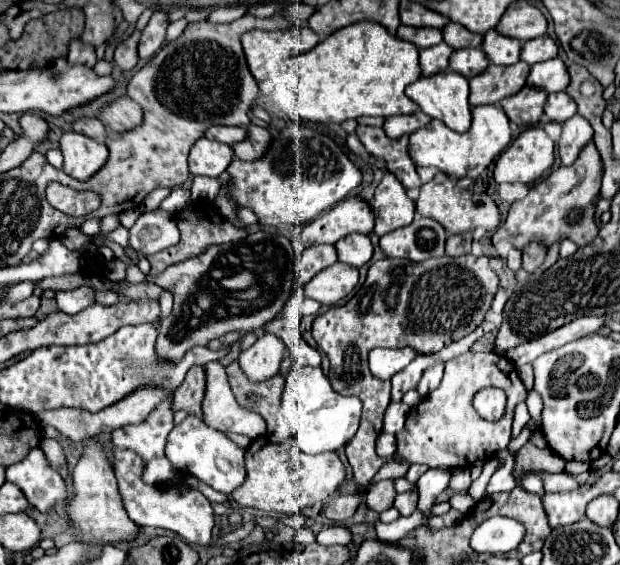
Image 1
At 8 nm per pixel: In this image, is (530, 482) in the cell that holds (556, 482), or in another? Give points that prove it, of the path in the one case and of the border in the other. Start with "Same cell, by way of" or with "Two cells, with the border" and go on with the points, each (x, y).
Two cells, with the border (531, 474), (538, 474), (538, 476), (542, 478), (545, 494)

